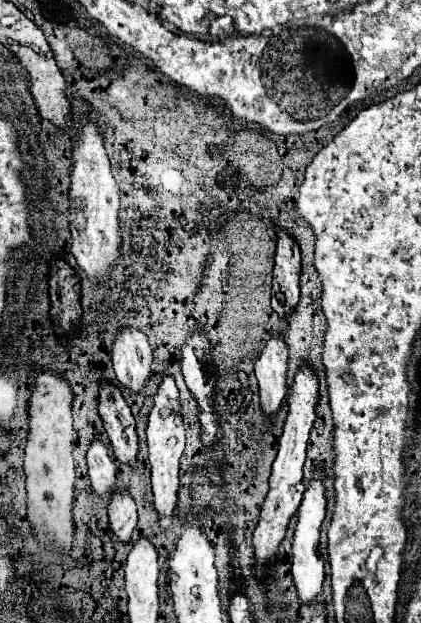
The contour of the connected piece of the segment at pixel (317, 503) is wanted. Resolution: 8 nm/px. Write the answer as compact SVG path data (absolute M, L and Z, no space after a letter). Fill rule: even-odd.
M315 467L313 469L313 479L305 489L303 501L299 505L297 511L297 529L293 535L293 583L297 589L297 595L301 601L311 601L313 597L317 597L321 593L321 583L323 583L323 557L319 553L319 533L321 533L321 525L325 521L325 507L327 507L327 499L325 499L325 485L323 485L325 473L323 467Z

